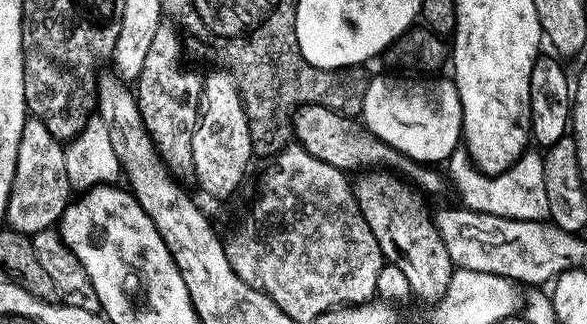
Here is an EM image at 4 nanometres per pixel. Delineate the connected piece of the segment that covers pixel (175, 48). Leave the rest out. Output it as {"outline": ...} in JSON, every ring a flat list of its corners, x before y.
{"outline":[[162,21,155,29,155,37,147,57,143,60,143,73,135,81,135,98,143,125,149,130,153,144,162,163,173,172,178,180,192,180,193,174,193,134,197,128,197,116,201,106,202,76,185,67,181,56,181,35,172,22]]}

